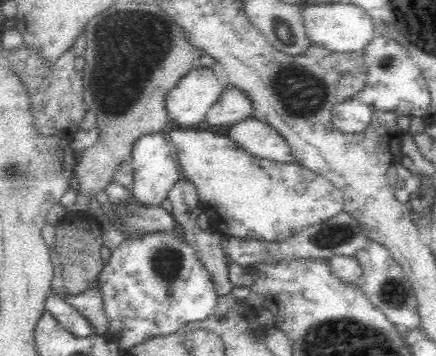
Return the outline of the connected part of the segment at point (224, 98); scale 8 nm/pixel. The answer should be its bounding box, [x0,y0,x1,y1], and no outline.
[205,83,254,126]

